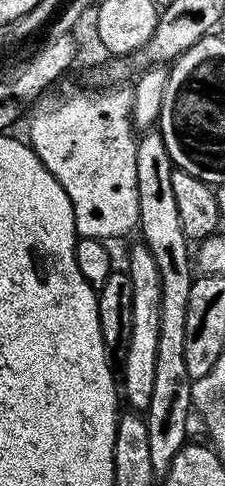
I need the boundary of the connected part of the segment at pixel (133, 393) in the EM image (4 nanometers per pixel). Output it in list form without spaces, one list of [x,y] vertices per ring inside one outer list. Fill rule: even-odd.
[[[142,242],[132,246],[125,271],[133,286],[133,326],[129,334],[129,350],[121,366],[121,396],[128,409],[145,410],[149,406],[149,398],[153,398],[153,369],[157,367],[157,342],[161,338],[161,274],[157,274],[157,262],[153,262],[153,254]]]

